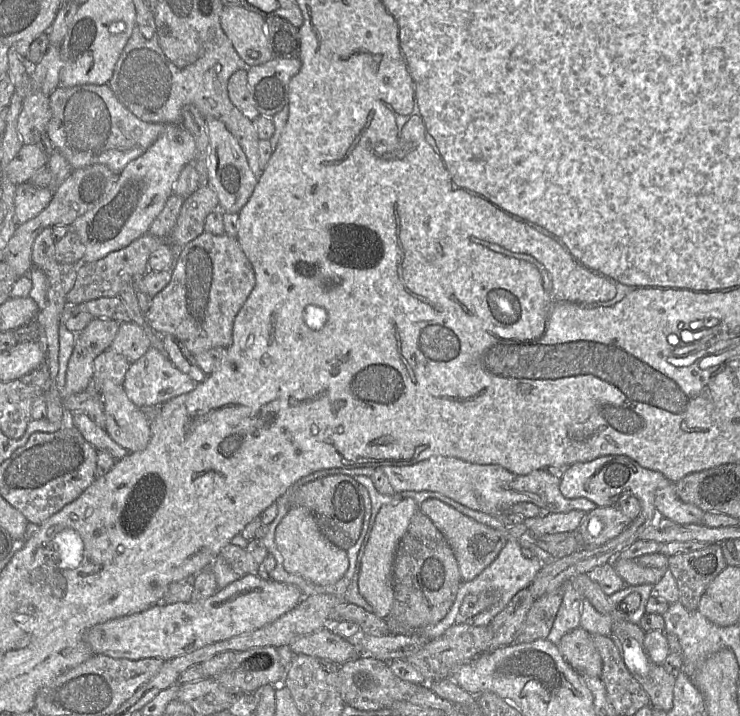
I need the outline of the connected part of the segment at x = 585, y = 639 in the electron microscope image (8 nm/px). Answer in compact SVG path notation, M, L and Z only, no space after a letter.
M582 627L566 633L556 645L569 665L580 675L600 678L602 659L592 637Z

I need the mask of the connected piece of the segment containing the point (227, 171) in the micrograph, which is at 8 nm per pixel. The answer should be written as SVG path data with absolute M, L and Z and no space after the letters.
M205 118L209 137L208 182L219 199L223 212L238 213L248 203L259 178L252 172L247 157L237 139L226 126L216 118Z

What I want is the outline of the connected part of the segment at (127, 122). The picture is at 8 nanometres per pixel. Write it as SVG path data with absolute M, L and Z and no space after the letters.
M84 84L70 88L58 86L49 96L49 100L51 118L46 127L46 135L53 148L65 157L72 169L100 163L119 175L129 162L141 156L156 141L166 126L135 117L118 100L108 84Z

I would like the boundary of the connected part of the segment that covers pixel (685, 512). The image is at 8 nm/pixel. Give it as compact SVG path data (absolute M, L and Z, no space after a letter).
M669 483L655 493L655 508L658 517L679 524L701 524L704 511L682 502L675 492L675 483Z

